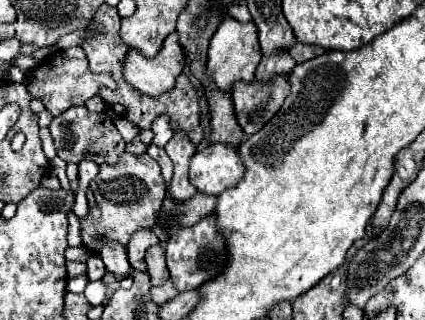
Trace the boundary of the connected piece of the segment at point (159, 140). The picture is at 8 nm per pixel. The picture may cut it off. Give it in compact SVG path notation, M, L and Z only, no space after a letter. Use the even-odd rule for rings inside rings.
M157 117L157 121L153 123L153 133L155 133L153 143L157 147L165 147L167 141L173 137L173 131L169 129L169 119L167 117Z

